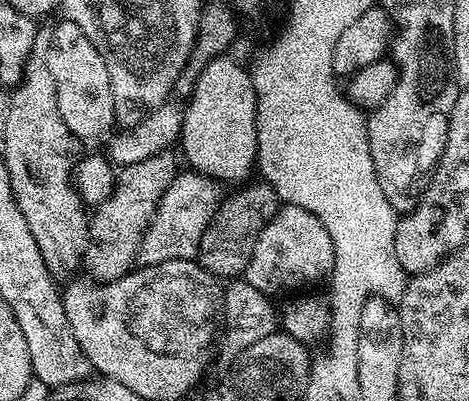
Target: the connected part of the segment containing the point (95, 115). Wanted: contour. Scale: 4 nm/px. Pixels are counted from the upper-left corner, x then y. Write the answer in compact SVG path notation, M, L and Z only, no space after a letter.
M62 18L60 22L57 28L52 28L47 52L47 65L55 80L55 97L59 101L59 117L63 117L67 129L71 129L77 139L97 139L115 123L111 77L107 77L107 65L87 33L69 19Z

